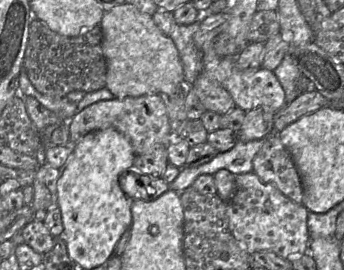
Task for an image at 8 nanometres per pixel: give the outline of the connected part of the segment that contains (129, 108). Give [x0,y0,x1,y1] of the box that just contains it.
[70,94,174,155]

